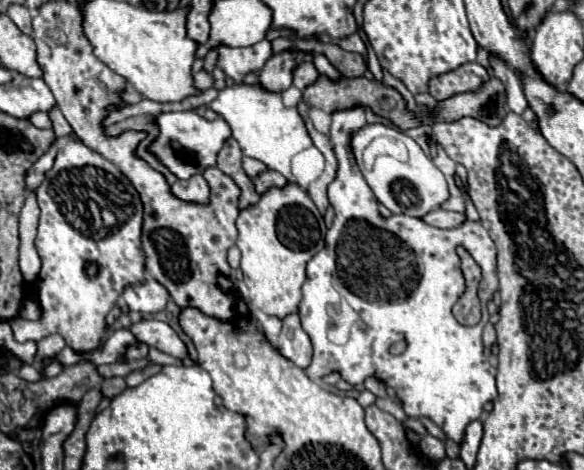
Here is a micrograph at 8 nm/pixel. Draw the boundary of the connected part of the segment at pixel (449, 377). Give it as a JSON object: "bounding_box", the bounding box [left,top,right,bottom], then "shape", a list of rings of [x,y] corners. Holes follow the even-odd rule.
{"bounding_box":[299,107,499,443],"shape":[[[353,107],[345,111],[335,111],[331,117],[333,117],[333,123],[331,123],[329,139],[333,143],[333,149],[339,161],[337,177],[329,185],[329,203],[335,209],[335,219],[333,219],[331,229],[325,235],[325,249],[309,261],[307,281],[303,285],[303,299],[299,305],[301,327],[313,343],[313,361],[305,369],[305,373],[309,375],[309,379],[323,379],[329,373],[339,371],[345,381],[353,381],[353,383],[363,383],[365,377],[377,377],[385,385],[395,389],[409,417],[429,417],[445,431],[449,439],[453,439],[455,443],[463,443],[465,427],[471,421],[479,419],[483,405],[487,401],[497,399],[497,387],[495,387],[497,369],[491,367],[491,363],[487,361],[483,353],[483,341],[481,341],[483,327],[490,319],[487,303],[499,287],[495,243],[485,231],[485,227],[473,221],[465,221],[457,229],[437,229],[437,227],[427,225],[423,219],[415,219],[407,215],[391,215],[387,219],[381,217],[377,211],[377,199],[371,187],[365,183],[351,153],[351,137],[361,127],[365,127],[365,111],[361,107]],[[455,247],[465,247],[465,251],[481,267],[479,299],[483,305],[483,319],[475,327],[465,327],[457,323],[457,319],[451,313],[451,307],[455,305],[459,295],[463,295],[465,291],[461,259]],[[393,289],[409,289],[409,291],[405,299],[397,299]],[[356,311],[361,315],[361,321],[353,325],[350,334],[345,316],[356,314]],[[335,314],[344,316],[342,324],[333,324]],[[399,339],[407,341],[407,349],[399,357],[393,357],[389,353],[389,347]]]}

